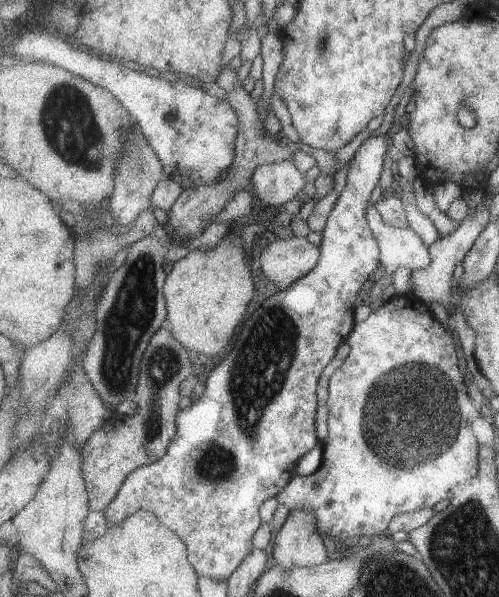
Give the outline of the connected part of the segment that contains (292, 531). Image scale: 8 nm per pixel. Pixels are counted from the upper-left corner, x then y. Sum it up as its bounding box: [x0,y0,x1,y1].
[275,509,329,570]

